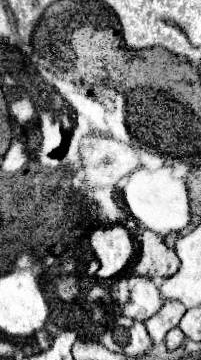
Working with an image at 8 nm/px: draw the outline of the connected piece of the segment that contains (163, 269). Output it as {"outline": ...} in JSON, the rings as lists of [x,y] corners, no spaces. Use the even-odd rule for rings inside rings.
{"outline":[[[154,231],[140,235],[140,259],[132,267],[132,275],[138,277],[170,277],[178,271],[180,259],[172,249],[166,247],[162,237]]]}

